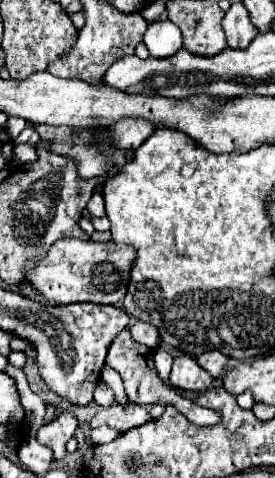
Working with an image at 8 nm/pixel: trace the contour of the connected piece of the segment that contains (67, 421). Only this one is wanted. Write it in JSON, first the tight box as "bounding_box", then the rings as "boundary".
{"bounding_box":[35,413,77,459],"boundary":[[[61,413],[55,421],[43,425],[35,439],[47,447],[53,449],[53,455],[55,459],[63,459],[67,455],[67,449],[65,449],[65,443],[73,437],[77,429],[77,419],[73,413]]]}

